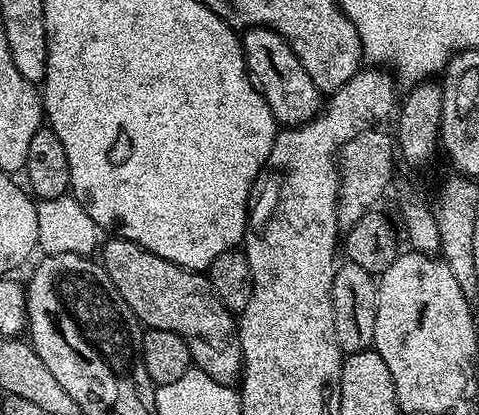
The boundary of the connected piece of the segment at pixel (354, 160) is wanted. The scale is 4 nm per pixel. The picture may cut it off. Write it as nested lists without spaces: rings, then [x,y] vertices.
[[[374,127],[355,135],[355,139],[348,141],[339,154],[339,172],[341,174],[341,196],[337,206],[337,223],[341,227],[350,227],[363,214],[372,210],[377,200],[385,193],[385,188],[393,181],[393,153],[395,157],[395,141],[392,136],[384,133],[384,128]]]

